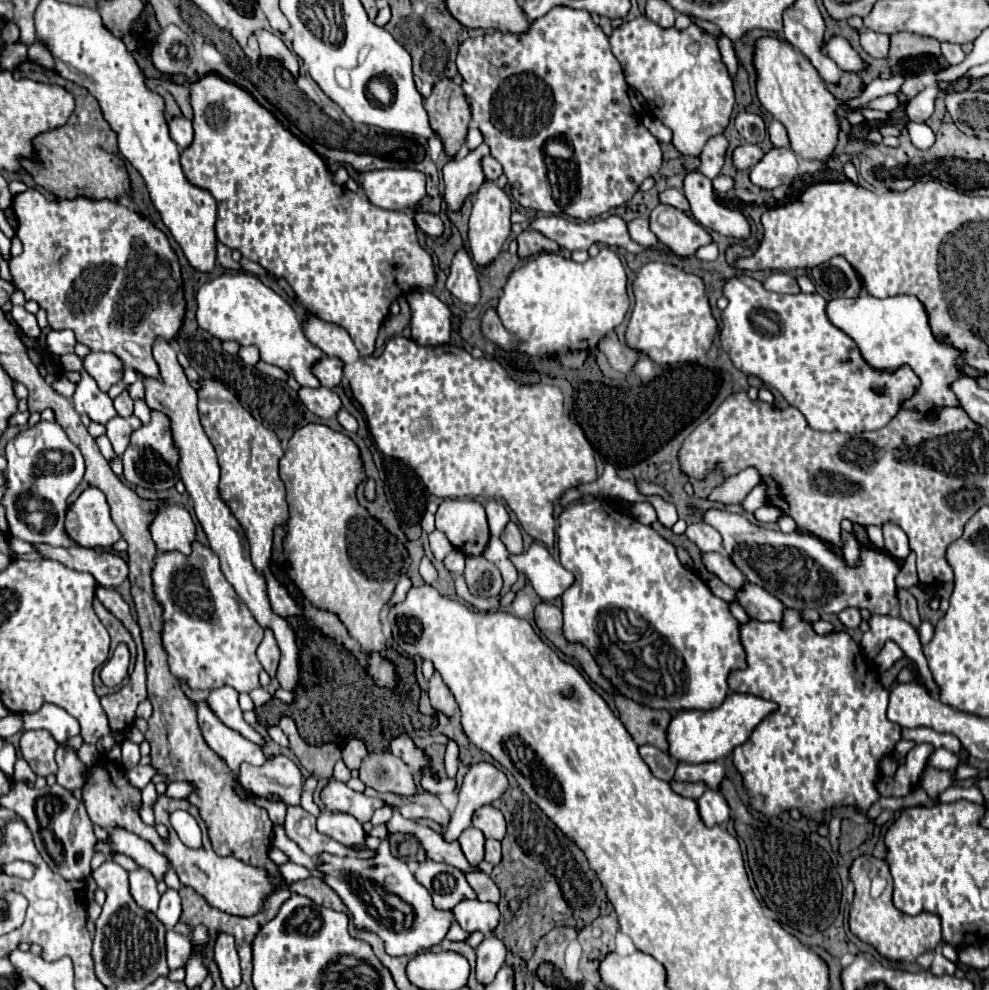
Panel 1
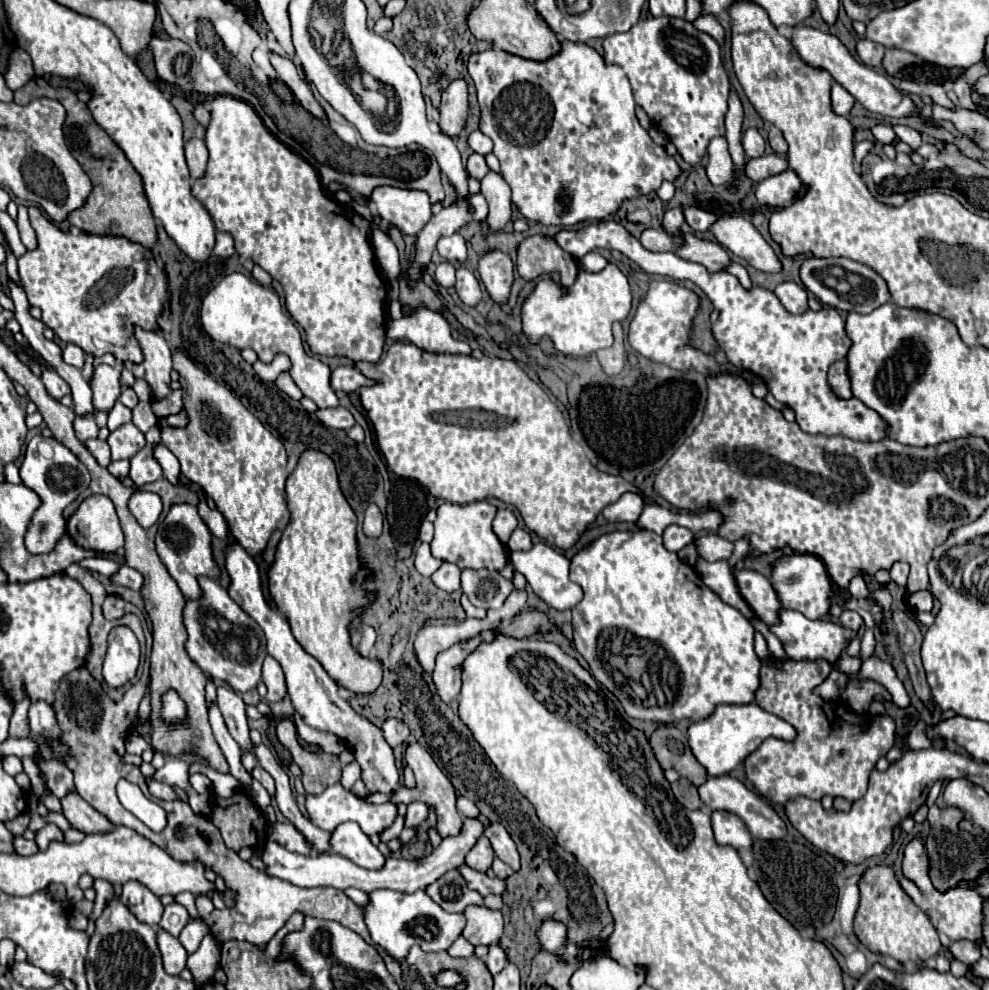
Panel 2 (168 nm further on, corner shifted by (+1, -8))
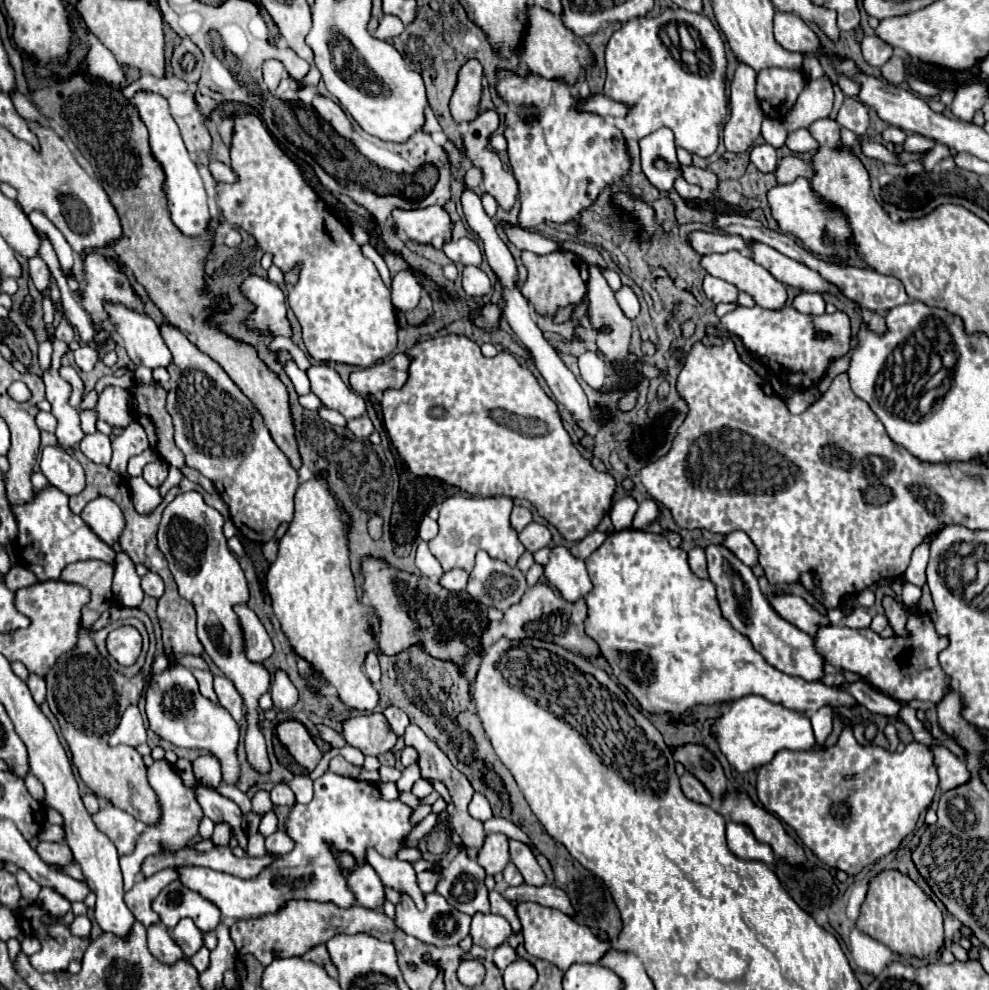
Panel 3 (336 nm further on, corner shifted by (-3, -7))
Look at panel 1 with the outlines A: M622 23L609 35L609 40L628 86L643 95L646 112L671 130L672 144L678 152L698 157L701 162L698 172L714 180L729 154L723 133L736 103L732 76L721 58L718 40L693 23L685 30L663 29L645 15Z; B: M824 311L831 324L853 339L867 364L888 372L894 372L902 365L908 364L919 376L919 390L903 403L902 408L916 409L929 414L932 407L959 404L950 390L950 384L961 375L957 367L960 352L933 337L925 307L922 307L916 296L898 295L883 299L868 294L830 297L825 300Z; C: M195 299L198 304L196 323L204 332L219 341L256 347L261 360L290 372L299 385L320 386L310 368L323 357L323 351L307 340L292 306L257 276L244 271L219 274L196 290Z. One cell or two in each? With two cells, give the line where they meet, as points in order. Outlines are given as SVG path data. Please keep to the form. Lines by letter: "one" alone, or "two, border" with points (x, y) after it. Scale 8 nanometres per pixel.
A: two, border (722, 135), (714, 135), (704, 145), (698, 157)
B: one
C: one

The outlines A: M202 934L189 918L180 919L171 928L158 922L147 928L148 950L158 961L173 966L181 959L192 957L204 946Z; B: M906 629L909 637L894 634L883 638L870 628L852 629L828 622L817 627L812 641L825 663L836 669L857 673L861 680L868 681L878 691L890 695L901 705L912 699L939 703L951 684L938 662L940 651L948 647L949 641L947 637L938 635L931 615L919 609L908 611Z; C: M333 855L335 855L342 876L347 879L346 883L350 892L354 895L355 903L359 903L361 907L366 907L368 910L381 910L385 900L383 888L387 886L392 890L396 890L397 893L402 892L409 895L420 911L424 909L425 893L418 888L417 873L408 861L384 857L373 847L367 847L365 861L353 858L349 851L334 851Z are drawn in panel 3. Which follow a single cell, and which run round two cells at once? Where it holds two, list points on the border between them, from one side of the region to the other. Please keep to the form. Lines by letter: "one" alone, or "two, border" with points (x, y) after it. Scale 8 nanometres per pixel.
A: two, border (169, 928), (169, 934), (186, 957)
B: one
C: two, border (364, 861), (370, 865), (384, 885)

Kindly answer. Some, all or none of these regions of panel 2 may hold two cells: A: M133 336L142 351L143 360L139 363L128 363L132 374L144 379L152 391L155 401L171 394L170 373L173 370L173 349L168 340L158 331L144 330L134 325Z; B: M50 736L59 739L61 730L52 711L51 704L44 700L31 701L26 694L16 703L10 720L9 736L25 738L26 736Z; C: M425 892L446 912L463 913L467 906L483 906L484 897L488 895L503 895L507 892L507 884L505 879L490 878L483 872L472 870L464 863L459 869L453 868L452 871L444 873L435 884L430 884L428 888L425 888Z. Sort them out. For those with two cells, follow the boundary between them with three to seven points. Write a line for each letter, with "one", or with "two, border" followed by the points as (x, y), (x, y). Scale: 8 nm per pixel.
A: one
B: two, border (31, 701), (26, 712), (26, 721), (30, 734)
C: two, border (459, 869), (458, 871), (466, 881), (466, 884), (483, 897)

